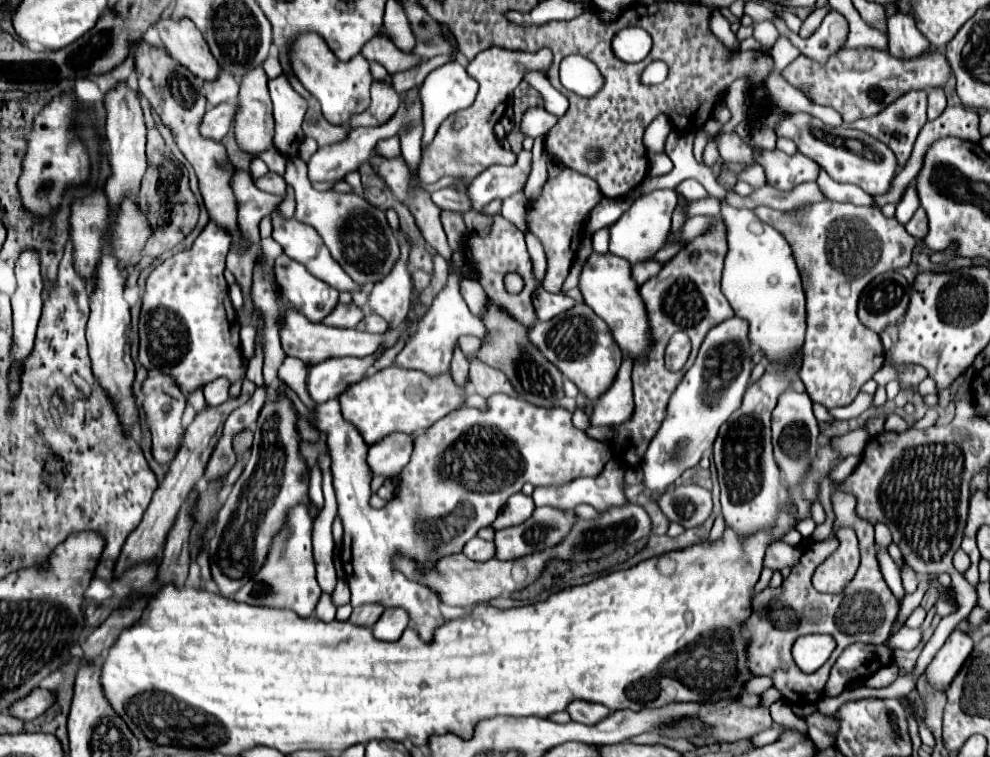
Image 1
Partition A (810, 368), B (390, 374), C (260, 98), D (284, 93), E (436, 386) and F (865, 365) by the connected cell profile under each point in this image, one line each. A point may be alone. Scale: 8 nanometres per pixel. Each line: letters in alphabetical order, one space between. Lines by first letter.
A F
B E
C
D

